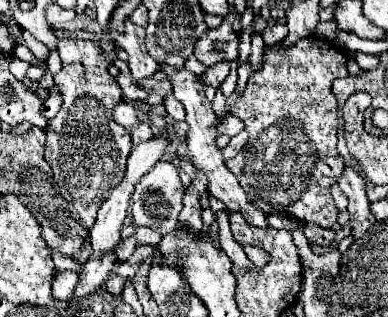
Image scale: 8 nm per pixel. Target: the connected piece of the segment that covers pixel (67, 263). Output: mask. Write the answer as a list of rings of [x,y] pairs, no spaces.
[[[51,250],[51,257],[53,258],[53,262],[56,268],[61,270],[73,270],[73,272],[77,273],[81,271],[79,264],[75,261],[75,258],[71,258],[71,256],[63,256],[60,252],[55,252]]]

